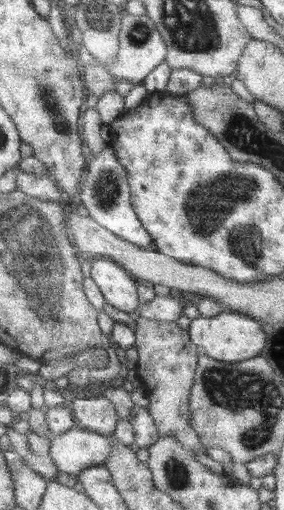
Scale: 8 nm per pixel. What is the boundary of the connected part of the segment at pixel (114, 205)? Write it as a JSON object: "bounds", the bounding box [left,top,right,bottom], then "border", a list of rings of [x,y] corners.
{"bounds":[79,144,152,249],"border":[[[110,144],[104,152],[97,156],[93,155],[92,161],[86,164],[79,197],[81,205],[87,209],[89,216],[102,227],[113,232],[115,237],[119,237],[119,239],[123,239],[139,249],[149,249],[152,239],[149,238],[148,232],[141,226],[131,208],[124,166],[118,161]]]}

